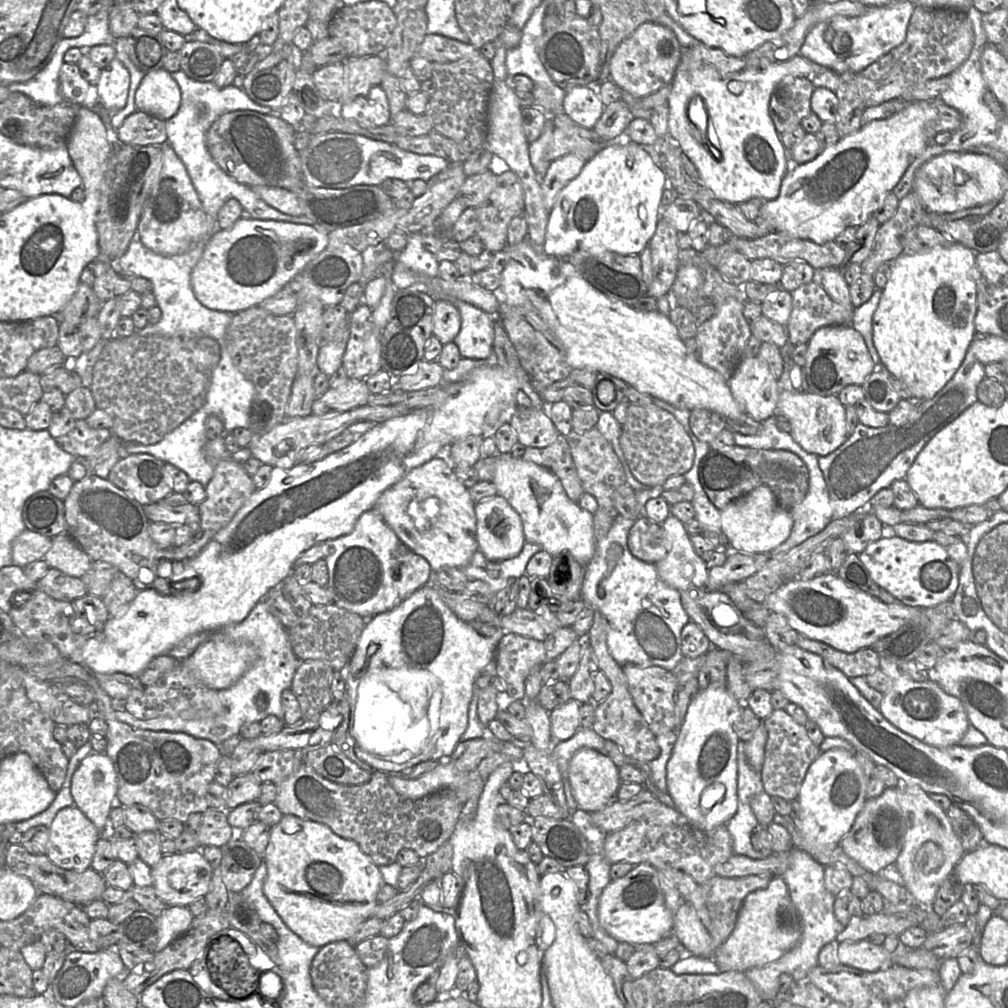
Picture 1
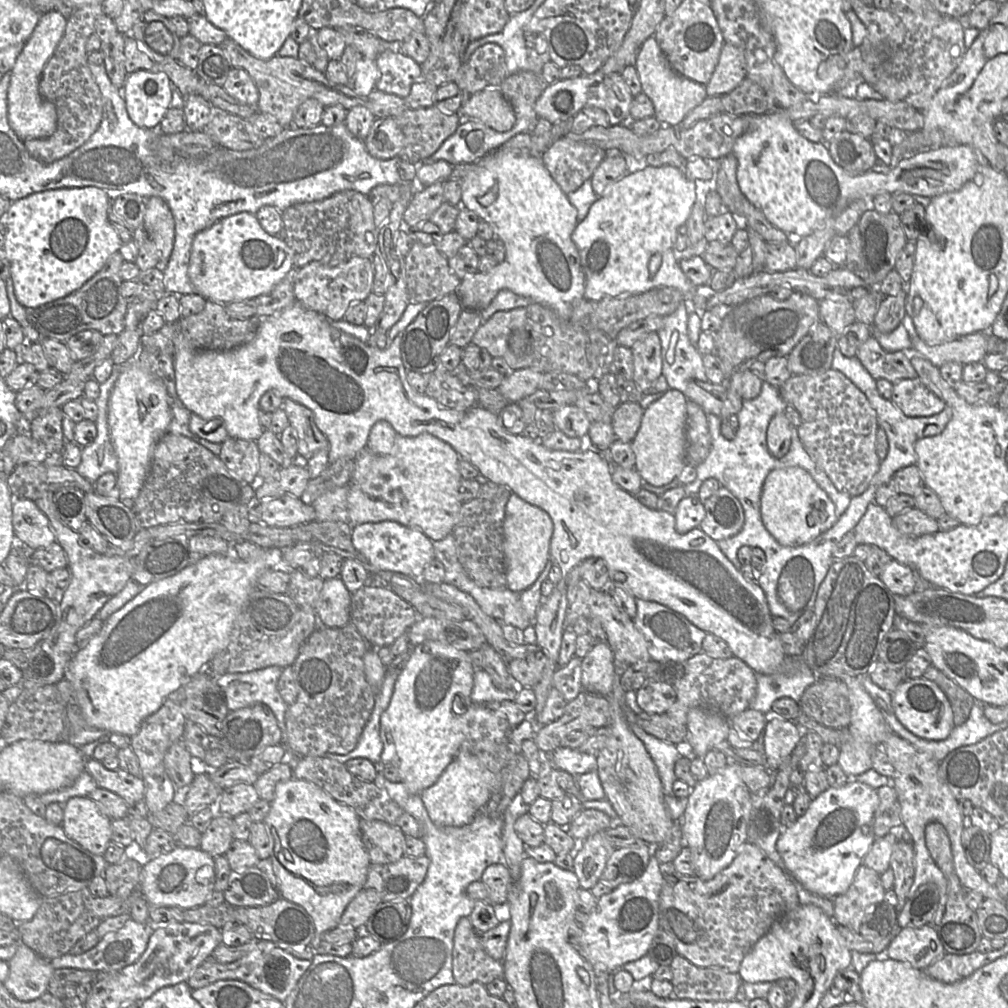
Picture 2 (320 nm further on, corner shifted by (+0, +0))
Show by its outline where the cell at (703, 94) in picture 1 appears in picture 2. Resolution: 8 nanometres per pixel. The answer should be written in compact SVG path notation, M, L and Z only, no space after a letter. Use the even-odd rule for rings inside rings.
M770 111L761 114L754 128L739 136L732 148L737 158L737 181L744 196L774 226L787 233L791 238L801 238L822 228L830 219L840 215L854 200L869 200L880 193L908 193L925 197L936 197L944 193L961 189L972 180L981 164L979 156L969 146L952 145L916 153L901 160L888 171L869 170L858 175L848 174L831 158L827 144L815 143L803 137L794 127L794 123L785 114Z

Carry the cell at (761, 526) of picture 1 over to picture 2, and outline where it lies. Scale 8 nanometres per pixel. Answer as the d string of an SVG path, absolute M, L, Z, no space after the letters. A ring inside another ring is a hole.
M801 467L772 470L766 477L760 500L761 518L770 534L783 546L800 546L815 540L838 520L835 505L812 476Z

